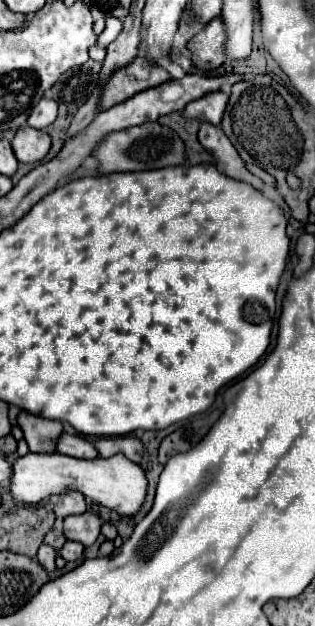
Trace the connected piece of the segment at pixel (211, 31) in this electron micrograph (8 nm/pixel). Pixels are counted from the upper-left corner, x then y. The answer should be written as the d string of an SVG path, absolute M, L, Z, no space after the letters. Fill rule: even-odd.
M221 17L213 19L205 29L201 29L189 43L193 63L201 71L211 71L225 61L225 25Z

